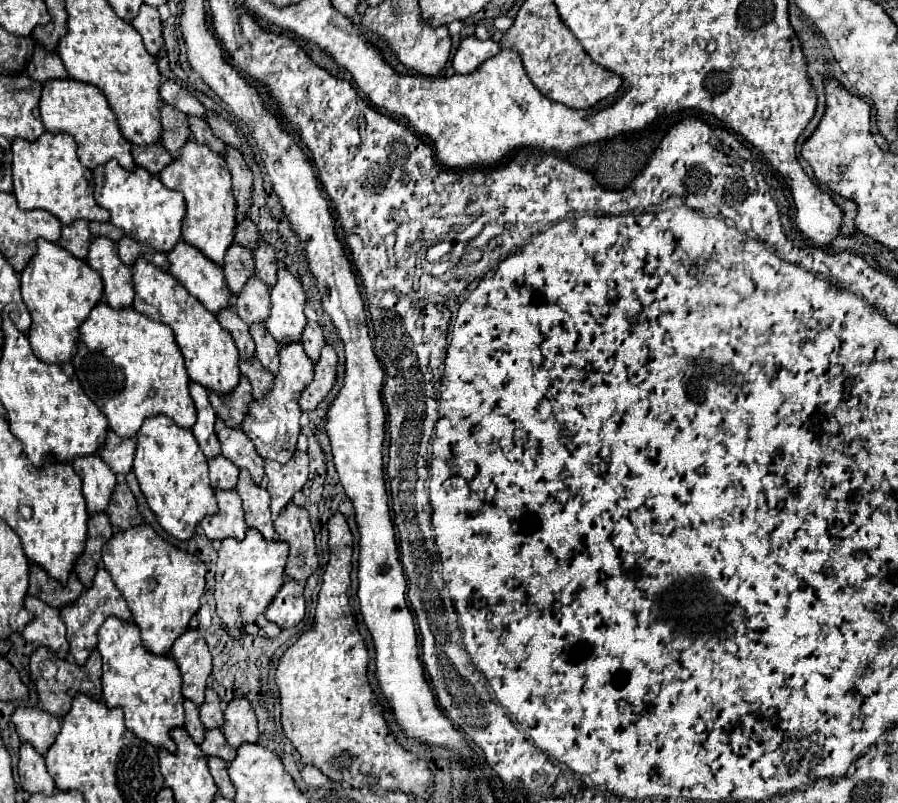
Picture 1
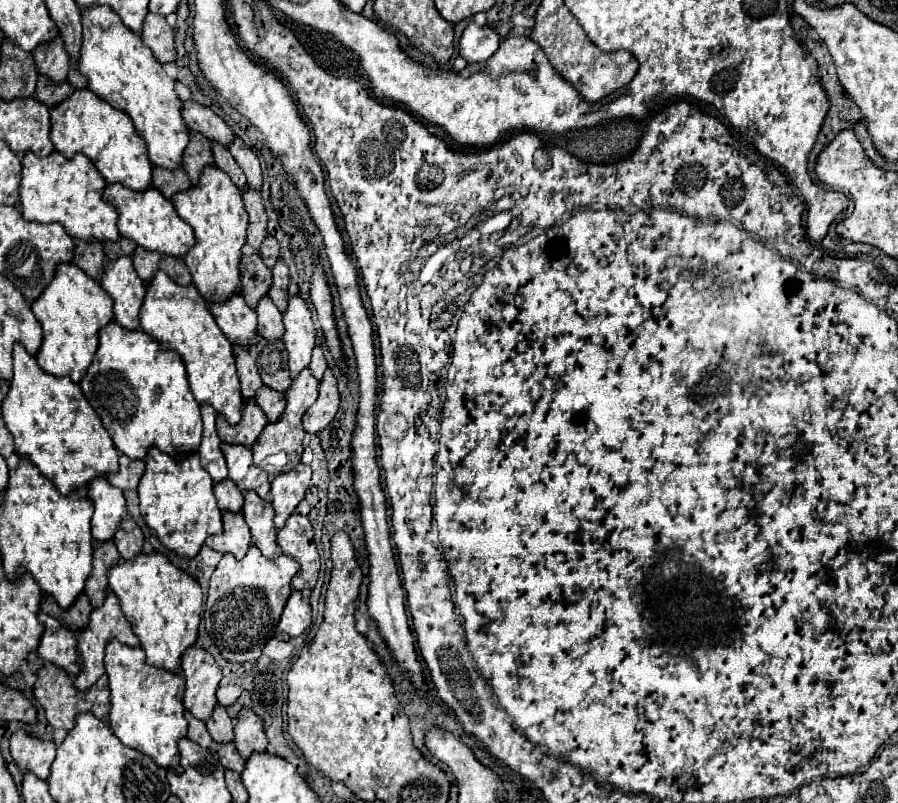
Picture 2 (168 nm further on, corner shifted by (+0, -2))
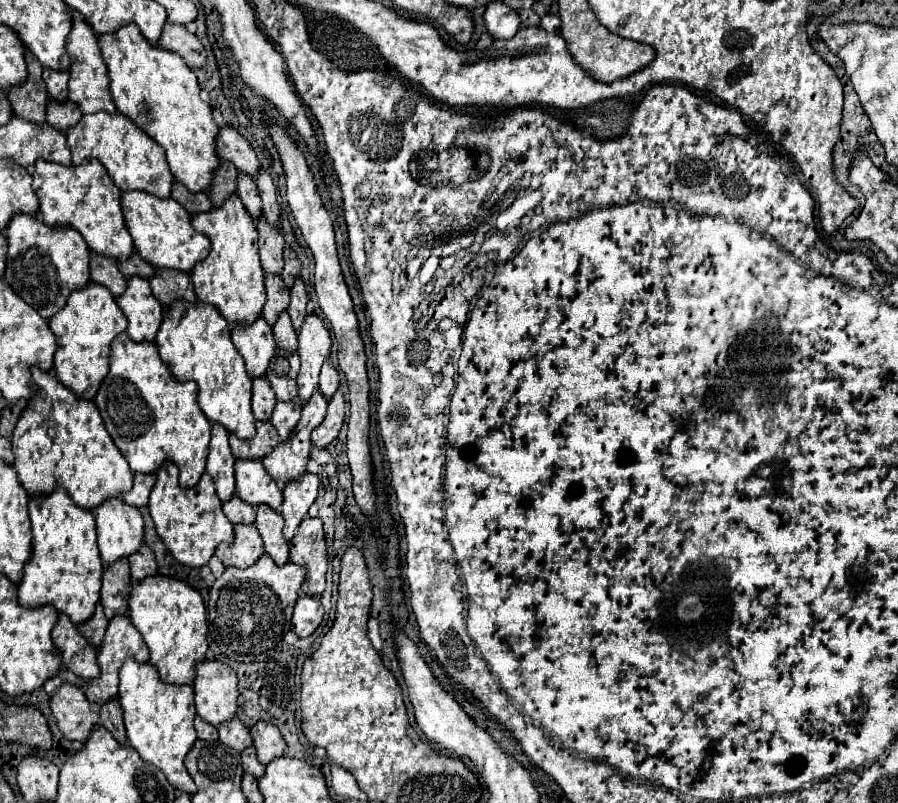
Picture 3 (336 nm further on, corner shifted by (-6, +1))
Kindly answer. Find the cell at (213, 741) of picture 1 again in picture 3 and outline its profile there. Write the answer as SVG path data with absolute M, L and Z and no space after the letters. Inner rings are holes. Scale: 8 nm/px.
M247 747L247 749L241 751L241 765L243 765L243 769L245 769L247 773L251 773L253 777L261 777L261 775L263 775L263 769L265 769L265 765L257 761L253 747Z

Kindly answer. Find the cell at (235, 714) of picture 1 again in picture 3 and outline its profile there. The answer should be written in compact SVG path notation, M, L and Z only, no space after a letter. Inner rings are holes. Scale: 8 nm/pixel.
M257 721L251 727L251 737L253 737L253 747L257 751L257 759L263 765L267 765L271 759L283 755L285 741L275 725L265 723L265 721Z

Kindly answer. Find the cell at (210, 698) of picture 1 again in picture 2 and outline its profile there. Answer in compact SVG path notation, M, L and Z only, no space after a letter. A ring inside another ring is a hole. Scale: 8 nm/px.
M217 706L213 710L213 716L207 722L207 730L209 730L211 738L217 744L233 742L233 720L229 718L229 714L227 714L227 710L223 706Z

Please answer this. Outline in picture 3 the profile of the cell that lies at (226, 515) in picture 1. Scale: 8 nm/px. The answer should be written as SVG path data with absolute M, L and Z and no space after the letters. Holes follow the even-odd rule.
M253 523L235 525L235 541L231 545L219 545L215 551L215 555L227 567L239 567L239 569L251 567L263 553L265 553L263 541Z

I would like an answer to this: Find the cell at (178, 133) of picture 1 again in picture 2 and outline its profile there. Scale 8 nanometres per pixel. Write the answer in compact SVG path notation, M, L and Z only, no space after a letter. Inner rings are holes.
M191 134L189 146L183 156L183 168L193 184L197 184L197 178L201 176L201 168L215 166L213 154L211 154L211 144L205 136L201 134Z

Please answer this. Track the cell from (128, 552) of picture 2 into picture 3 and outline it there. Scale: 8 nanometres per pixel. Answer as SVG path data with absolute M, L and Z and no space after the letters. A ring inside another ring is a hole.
M141 545L141 549L135 551L133 557L129 557L129 565L131 565L133 581L139 581L139 579L143 579L147 575L155 575L157 573L155 555L147 545Z

